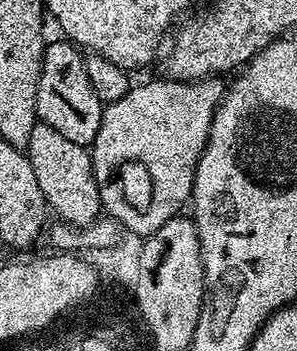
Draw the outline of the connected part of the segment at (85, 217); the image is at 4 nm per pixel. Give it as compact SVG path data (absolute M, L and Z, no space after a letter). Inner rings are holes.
M35 123L33 134L29 134L26 149L29 162L33 166L33 174L37 178L37 186L41 186L41 194L47 199L47 207L55 212L60 221L72 224L74 228L85 228L100 219L99 187L95 181L95 171L91 165L91 153L84 145L69 142L58 130L48 124Z

